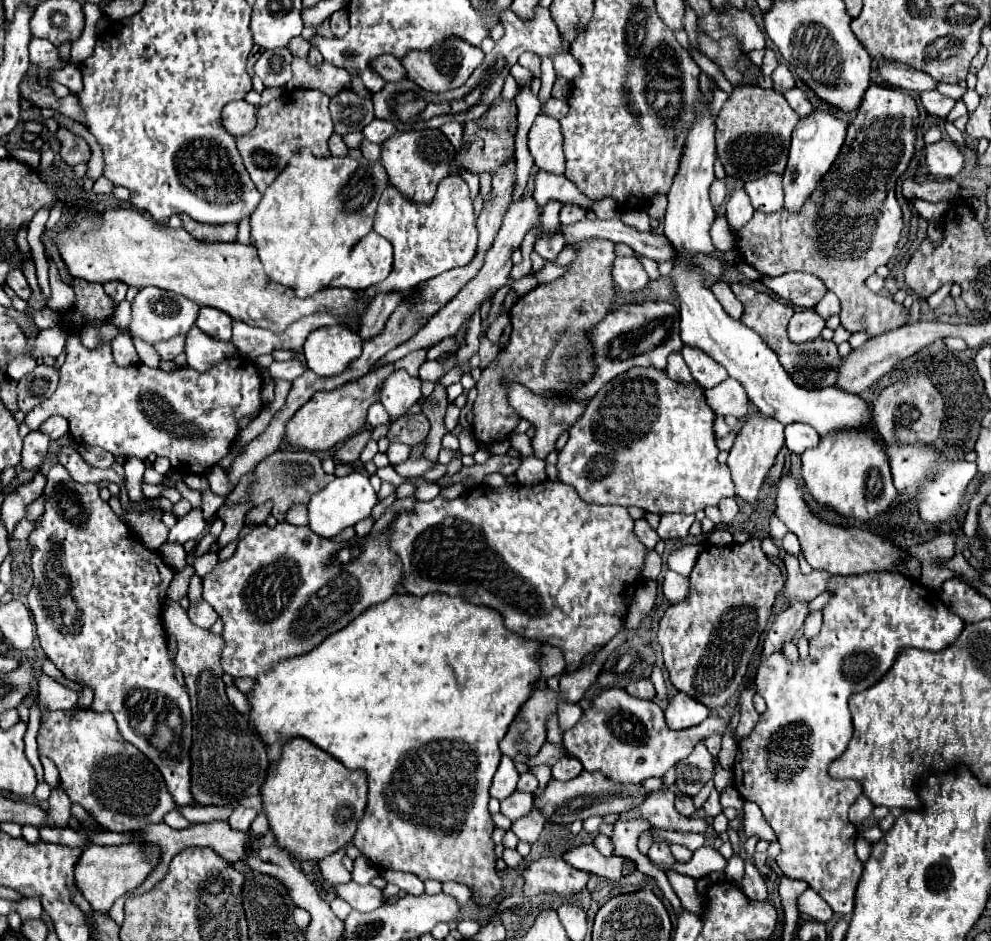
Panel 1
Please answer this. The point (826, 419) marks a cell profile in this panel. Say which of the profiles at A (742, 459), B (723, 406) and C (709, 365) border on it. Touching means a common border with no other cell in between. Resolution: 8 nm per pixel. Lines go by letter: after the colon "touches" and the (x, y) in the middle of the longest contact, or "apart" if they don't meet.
A: touches (771, 417)
B: touches (742, 386)
C: touches (710, 356)

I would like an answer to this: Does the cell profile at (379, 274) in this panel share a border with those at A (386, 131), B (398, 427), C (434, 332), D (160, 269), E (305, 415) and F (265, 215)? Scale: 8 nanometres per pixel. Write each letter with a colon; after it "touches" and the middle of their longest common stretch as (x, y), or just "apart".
A: apart
B: apart
C: apart
D: touches (346, 288)
E: apart
F: touches (356, 262)

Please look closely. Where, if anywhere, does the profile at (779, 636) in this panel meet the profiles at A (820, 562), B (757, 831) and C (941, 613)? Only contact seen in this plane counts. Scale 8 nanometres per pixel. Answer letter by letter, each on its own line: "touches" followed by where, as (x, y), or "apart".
A: apart
B: apart
C: touches (772, 653)

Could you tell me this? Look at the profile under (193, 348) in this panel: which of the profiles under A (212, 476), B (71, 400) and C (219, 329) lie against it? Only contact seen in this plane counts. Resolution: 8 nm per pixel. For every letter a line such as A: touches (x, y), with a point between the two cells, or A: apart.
A: apart
B: touches (212, 367)
C: touches (210, 334)

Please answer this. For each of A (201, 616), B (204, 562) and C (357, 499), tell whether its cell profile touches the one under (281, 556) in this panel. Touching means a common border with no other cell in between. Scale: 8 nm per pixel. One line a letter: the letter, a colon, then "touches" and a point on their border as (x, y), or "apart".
A: touches (212, 606)
B: touches (211, 570)
C: touches (318, 534)

